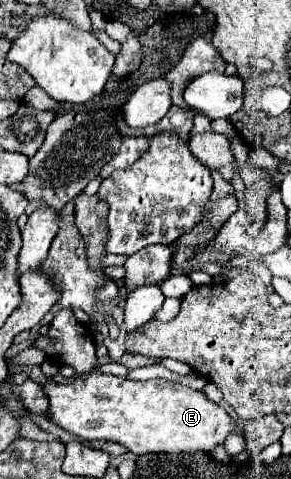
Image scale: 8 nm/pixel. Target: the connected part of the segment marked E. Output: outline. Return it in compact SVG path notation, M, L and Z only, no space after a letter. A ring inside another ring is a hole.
M92 371L90 375L78 377L72 383L46 383L42 385L42 389L50 401L48 419L54 421L58 427L82 437L84 441L120 443L134 455L212 451L216 445L224 443L228 433L234 431L234 421L218 403L208 401L202 391L196 391L182 383L172 383L168 379L130 381L108 373Z

